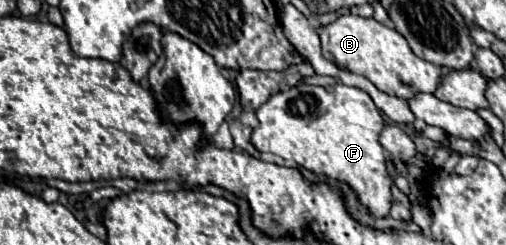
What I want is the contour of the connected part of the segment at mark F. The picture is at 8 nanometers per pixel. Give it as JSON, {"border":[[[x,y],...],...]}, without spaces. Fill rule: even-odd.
{"border":[[[298,85],[288,91],[280,91],[272,95],[258,111],[256,117],[260,125],[252,133],[252,145],[258,151],[270,151],[274,155],[280,155],[284,159],[292,159],[304,169],[316,173],[316,175],[326,175],[328,179],[342,181],[350,185],[360,201],[376,215],[376,217],[386,217],[390,213],[392,205],[392,179],[386,171],[386,155],[384,147],[378,141],[380,131],[384,129],[384,121],[372,99],[368,99],[368,93],[356,87],[348,85],[334,85],[334,87],[316,87],[316,85]]]}

